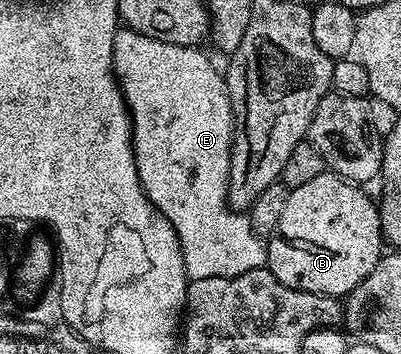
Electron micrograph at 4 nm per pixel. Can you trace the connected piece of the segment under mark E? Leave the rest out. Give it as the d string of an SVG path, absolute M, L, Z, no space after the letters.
M123 27L115 36L111 56L115 79L123 90L127 112L131 114L131 142L135 144L137 175L147 198L173 227L190 280L236 277L262 268L267 261L266 244L251 226L250 216L246 212L236 212L228 204L228 182L233 177L231 140L235 133L237 137L237 113L231 110L228 82L225 77L223 81L203 51L199 47L158 41L154 35Z

